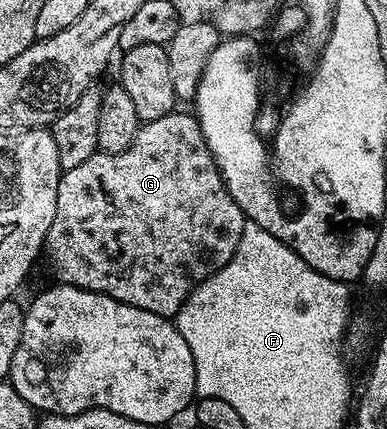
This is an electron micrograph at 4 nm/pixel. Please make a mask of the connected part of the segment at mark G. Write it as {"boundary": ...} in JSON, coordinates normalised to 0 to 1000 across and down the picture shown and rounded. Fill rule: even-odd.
{"boundary":[[[450,254],[429,273],[408,273],[408,282],[364,287],[362,298],[351,303],[349,329],[315,357],[279,361],[269,352],[251,350],[248,359],[212,375],[212,385],[158,406],[150,431],[150,487],[140,497],[140,515],[129,524],[119,559],[119,604],[124,594],[127,608],[134,611],[134,632],[155,648],[147,653],[158,662],[282,688],[326,711],[346,711],[388,730],[444,739],[486,699],[486,690],[509,664],[545,646],[566,622],[581,622],[594,611],[602,590],[610,587],[636,513],[625,487],[610,476],[605,459],[594,459],[574,422],[563,385],[532,338],[532,319],[522,310],[504,266],[486,261],[483,268],[481,261],[465,256]]]}

